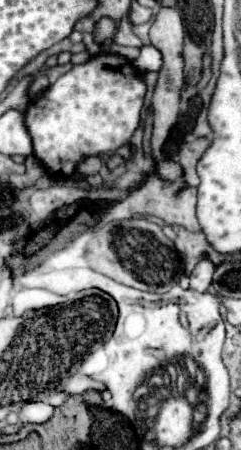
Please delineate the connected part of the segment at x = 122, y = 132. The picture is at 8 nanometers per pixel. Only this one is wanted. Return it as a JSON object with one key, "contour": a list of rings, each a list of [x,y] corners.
{"contour":[[[103,53],[103,55],[91,57],[83,65],[75,65],[71,71],[61,75],[49,89],[45,89],[41,97],[31,99],[27,107],[25,125],[33,139],[33,155],[47,167],[47,173],[51,179],[63,181],[71,177],[77,169],[77,163],[83,157],[115,151],[121,145],[129,143],[133,131],[139,127],[139,121],[141,121],[143,97],[145,97],[145,83],[131,67],[131,63],[117,55]]]}

